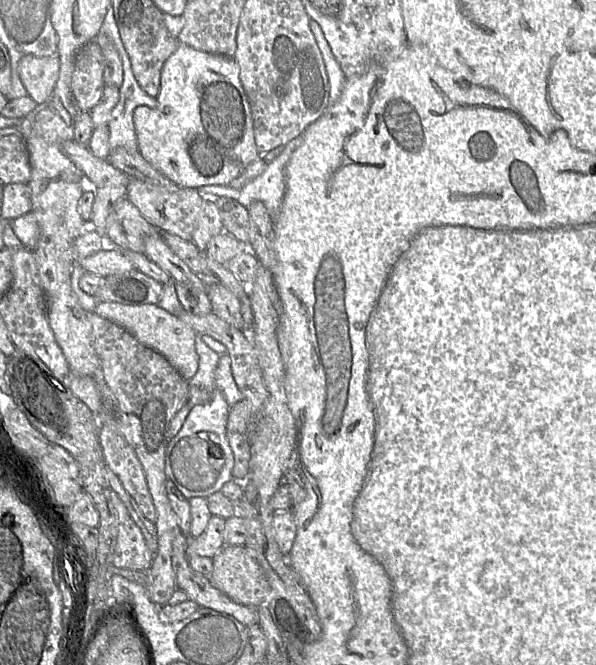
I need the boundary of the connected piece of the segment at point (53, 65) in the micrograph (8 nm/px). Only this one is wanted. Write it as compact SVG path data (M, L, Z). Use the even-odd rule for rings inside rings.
M57 55L24 56L18 64L18 74L29 95L37 104L52 94L59 77L60 61Z

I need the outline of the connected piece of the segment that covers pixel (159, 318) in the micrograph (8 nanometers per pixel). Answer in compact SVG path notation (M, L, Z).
M98 302L95 312L124 328L142 345L163 355L186 381L196 374L199 364L195 347L196 332L178 316L172 315L157 304L129 305L118 302Z

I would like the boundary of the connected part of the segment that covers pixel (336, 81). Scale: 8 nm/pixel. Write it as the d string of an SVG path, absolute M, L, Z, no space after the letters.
M310 20L309 27L321 51L329 80L328 106L334 105L341 97L346 77L336 61L320 25L316 21Z

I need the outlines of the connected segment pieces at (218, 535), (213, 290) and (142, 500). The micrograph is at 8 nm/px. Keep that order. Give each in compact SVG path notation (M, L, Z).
M212 515L204 532L196 537L189 538L186 548L187 557L199 555L214 558L225 546L224 529L226 519Z
M210 284L207 293L211 301L211 312L238 329L246 329L241 315L240 299L236 295L219 284Z
M100 425L99 441L106 465L134 498L143 515L155 522L157 512L148 489L142 465L126 439L109 425Z

